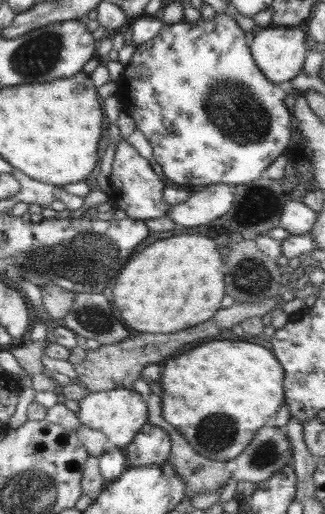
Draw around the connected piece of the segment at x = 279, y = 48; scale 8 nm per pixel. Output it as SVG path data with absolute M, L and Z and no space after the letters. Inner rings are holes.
M302 27L257 28L250 50L268 80L286 86L303 69L307 33Z

